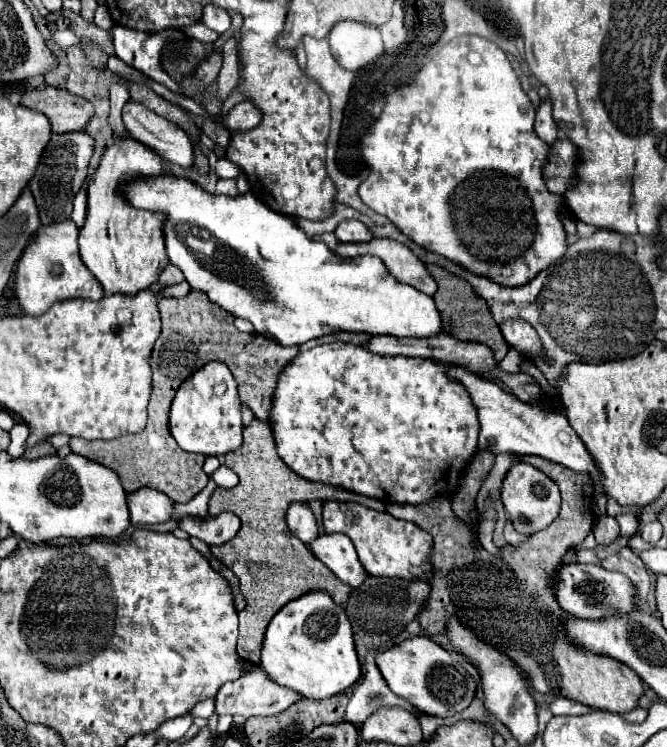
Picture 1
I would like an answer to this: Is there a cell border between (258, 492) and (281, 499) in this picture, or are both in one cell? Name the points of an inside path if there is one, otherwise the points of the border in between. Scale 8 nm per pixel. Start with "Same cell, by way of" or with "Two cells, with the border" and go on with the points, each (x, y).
Same cell, by way of (269, 493)

